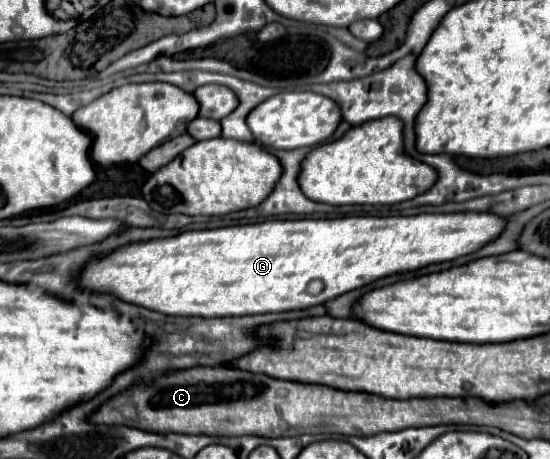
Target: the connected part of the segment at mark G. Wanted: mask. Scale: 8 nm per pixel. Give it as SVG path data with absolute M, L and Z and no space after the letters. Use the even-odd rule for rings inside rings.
M436 212L386 218L268 220L216 230L188 230L174 238L128 244L98 262L92 260L80 274L80 286L110 292L168 316L216 318L304 310L386 276L468 256L496 240L506 222L508 216L494 212ZM312 280L324 284L318 296L306 290Z

